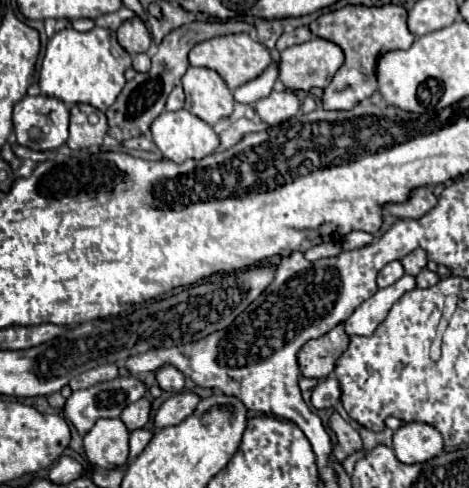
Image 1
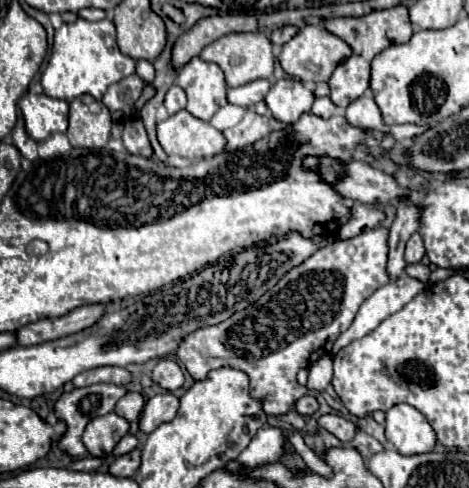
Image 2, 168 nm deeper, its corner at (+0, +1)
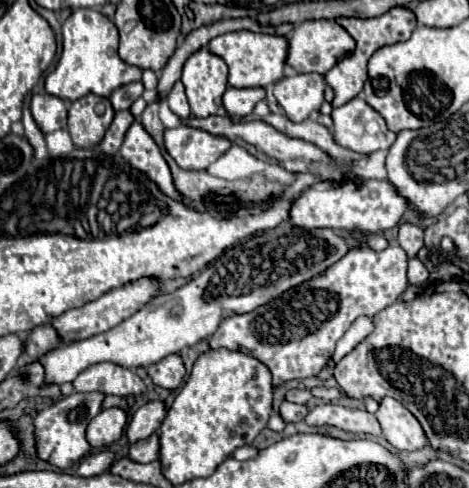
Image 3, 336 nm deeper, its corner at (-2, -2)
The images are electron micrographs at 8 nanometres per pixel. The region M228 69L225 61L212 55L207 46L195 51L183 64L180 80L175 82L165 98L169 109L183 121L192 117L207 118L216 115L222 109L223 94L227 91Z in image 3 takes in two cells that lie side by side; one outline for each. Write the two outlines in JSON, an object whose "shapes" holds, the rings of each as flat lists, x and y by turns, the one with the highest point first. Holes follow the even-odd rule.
{"shapes":[[[207,46,187,58,180,81,194,118,211,117,222,109,223,94,228,87,228,69,225,61,212,55]],[[180,80,175,82,172,89,166,96,169,109,181,120,190,120,192,118,191,108,186,97,183,82]]]}

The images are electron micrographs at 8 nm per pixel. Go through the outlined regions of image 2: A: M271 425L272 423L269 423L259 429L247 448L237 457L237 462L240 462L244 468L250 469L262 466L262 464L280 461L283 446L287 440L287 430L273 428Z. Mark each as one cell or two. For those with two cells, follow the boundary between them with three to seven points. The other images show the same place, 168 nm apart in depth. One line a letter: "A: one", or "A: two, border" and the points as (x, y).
A: one

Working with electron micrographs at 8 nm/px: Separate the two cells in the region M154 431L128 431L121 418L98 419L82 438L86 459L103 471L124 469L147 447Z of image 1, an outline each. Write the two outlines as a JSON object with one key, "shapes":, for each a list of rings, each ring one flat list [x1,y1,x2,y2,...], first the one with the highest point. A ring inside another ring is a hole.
{"shapes":[[[121,418,98,419,82,438,86,459,92,466,103,471,128,466,130,431]],[[145,428,137,429,130,432,129,438,129,459,128,462,132,462,143,452,143,449,147,447,149,441,154,436,154,431,147,430]]]}

